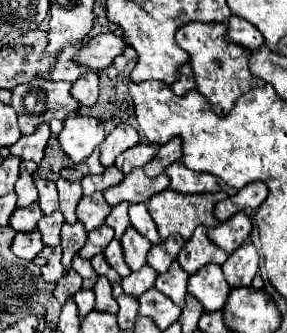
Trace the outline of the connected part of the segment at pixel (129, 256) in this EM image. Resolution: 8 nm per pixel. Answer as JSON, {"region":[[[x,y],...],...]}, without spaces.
{"region":[[[128,227],[120,239],[124,249],[124,259],[132,271],[138,271],[146,263],[146,253],[152,247],[144,235],[140,235],[134,227]]]}

